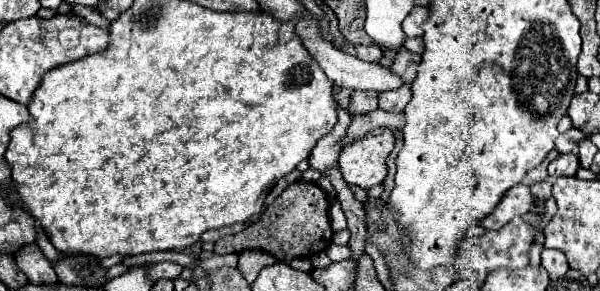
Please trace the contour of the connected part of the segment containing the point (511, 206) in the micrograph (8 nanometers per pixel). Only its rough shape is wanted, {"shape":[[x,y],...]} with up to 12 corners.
{"shape":[[514,185],[480,221],[488,231],[500,229],[532,209],[526,185]]}

